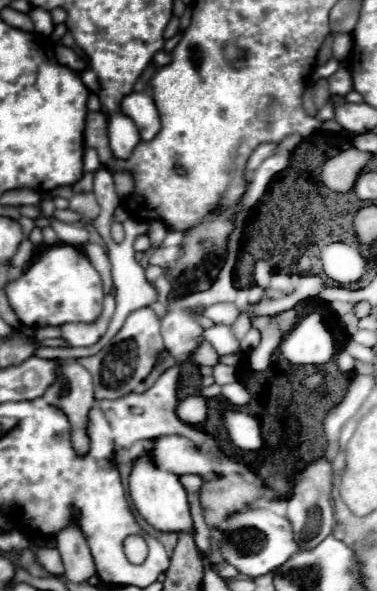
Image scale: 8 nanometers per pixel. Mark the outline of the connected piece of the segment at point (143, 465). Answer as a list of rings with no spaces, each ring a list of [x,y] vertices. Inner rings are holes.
[[[144,448],[132,468],[132,474],[128,478],[128,488],[130,488],[130,496],[132,502],[138,510],[138,514],[156,530],[162,532],[184,532],[184,530],[192,530],[192,518],[190,518],[190,510],[188,510],[188,498],[186,498],[186,490],[180,482],[178,474],[168,474],[168,470],[160,470],[156,466],[156,462],[152,462],[152,458],[148,458],[148,448]]]

